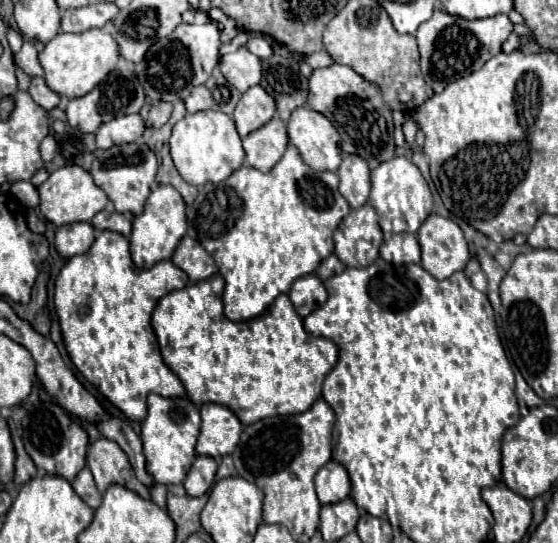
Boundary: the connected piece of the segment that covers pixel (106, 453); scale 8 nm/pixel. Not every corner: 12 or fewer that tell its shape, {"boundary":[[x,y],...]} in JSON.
{"boundary":[[98,438],[86,460],[100,492],[120,484],[150,500],[128,456],[114,440]]}

